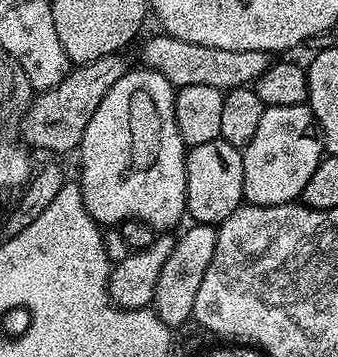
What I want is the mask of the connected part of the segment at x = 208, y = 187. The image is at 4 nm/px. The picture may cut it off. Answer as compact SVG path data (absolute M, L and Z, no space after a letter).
M218 137L191 147L184 155L186 214L193 223L219 227L244 202L244 156L241 147Z

